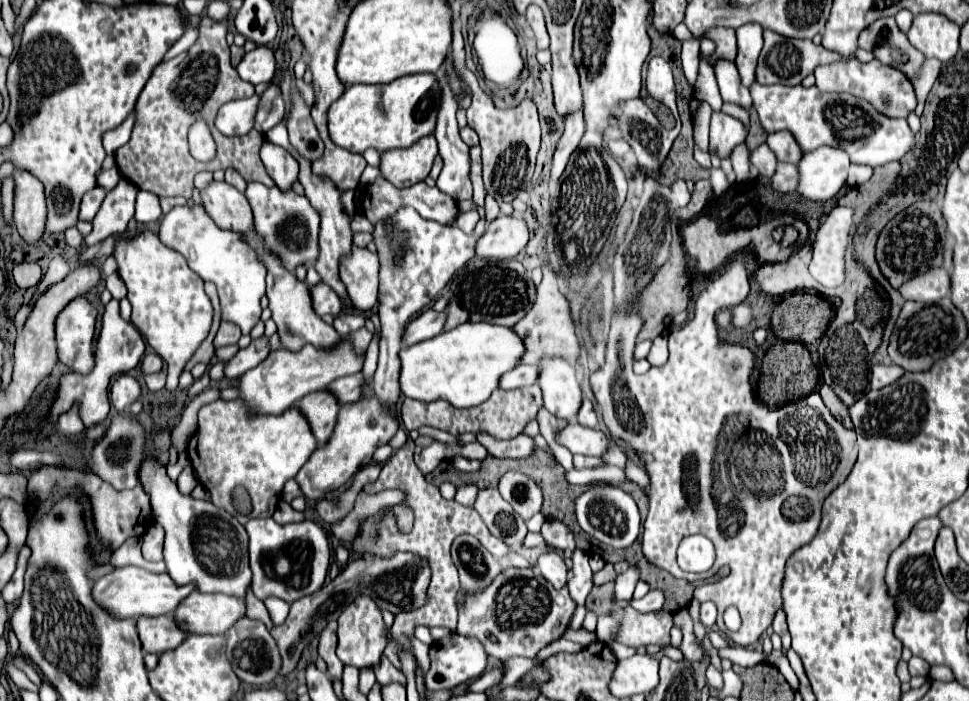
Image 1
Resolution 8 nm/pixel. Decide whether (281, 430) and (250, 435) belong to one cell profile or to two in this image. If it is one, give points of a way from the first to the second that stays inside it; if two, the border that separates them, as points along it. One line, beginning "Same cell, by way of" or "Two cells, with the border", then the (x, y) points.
Same cell, by way of (266, 427)

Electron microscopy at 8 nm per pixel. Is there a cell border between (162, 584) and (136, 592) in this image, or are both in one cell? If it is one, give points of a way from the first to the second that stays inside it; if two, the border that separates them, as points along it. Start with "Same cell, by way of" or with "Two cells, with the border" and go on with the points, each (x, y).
Same cell, by way of (149, 593)

